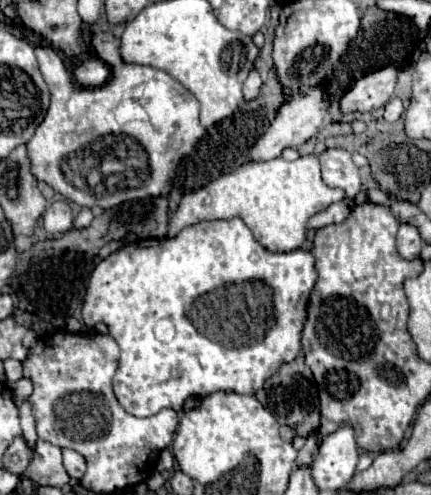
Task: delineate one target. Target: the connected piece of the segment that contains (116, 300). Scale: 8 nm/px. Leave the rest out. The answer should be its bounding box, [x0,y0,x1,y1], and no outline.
[82,219,318,417]

